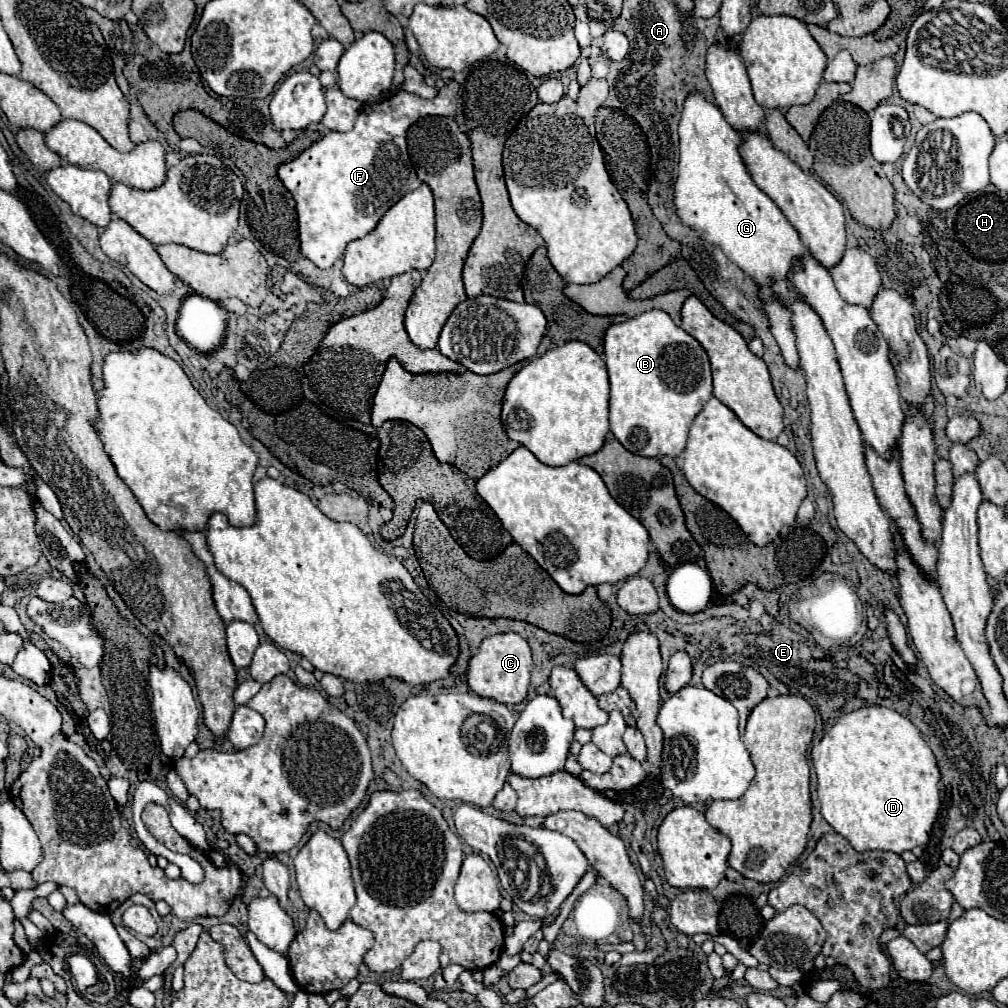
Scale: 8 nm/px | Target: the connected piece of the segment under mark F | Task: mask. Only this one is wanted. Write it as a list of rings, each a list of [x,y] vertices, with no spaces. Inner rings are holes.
[[[449,81],[435,99],[421,99],[413,93],[385,97],[373,107],[363,107],[351,131],[331,131],[297,159],[279,167],[279,179],[297,203],[301,255],[319,269],[329,269],[343,255],[349,241],[373,231],[389,207],[421,185],[407,153],[405,133],[421,117],[453,115],[457,93],[459,85]]]

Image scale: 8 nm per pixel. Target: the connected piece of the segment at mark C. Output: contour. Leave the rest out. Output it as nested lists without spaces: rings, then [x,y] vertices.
[[[517,633],[491,635],[479,645],[479,651],[471,657],[467,683],[469,689],[481,697],[489,697],[505,705],[515,705],[527,697],[531,667],[531,647],[523,637],[519,637]]]

